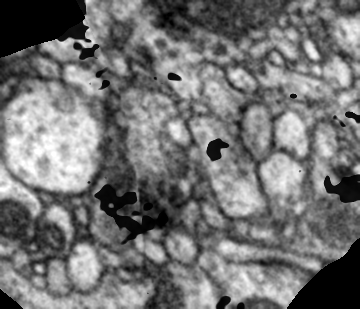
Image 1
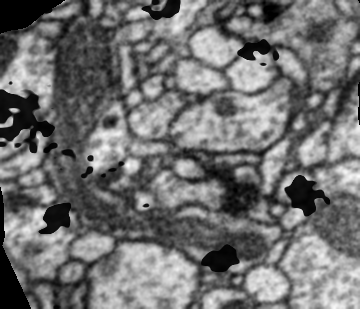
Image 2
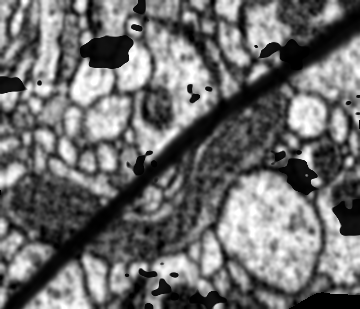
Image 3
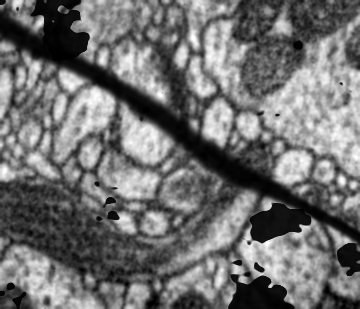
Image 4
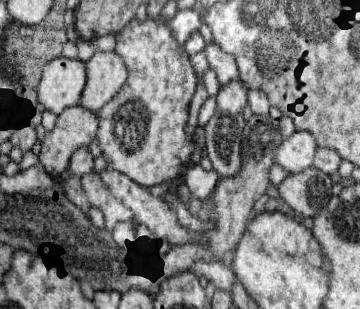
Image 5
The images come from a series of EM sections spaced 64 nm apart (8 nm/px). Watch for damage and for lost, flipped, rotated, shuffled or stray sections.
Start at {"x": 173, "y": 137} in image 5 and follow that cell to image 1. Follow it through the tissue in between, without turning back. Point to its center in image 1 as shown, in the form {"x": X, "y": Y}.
{"x": 230, "y": 169}

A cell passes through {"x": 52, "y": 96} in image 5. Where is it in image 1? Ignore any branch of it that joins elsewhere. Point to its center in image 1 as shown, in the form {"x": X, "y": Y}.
{"x": 290, "y": 128}

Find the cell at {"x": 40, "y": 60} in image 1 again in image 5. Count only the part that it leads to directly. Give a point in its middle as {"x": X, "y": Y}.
{"x": 221, "y": 303}

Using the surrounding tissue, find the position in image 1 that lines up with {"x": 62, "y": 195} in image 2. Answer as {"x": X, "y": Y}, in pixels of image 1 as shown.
{"x": 114, "y": 18}

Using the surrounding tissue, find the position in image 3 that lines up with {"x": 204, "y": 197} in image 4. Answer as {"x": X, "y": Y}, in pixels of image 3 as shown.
{"x": 185, "y": 178}

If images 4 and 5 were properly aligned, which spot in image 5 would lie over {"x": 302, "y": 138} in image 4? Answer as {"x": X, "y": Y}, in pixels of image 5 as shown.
{"x": 313, "y": 120}

